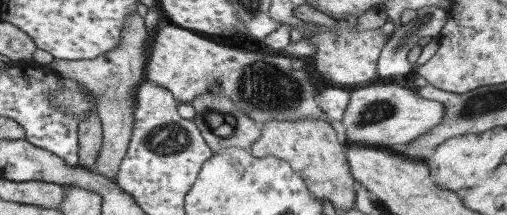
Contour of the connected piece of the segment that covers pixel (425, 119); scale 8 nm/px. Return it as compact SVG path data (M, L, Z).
M367 84L349 93L340 123L347 143L396 149L423 136L441 120L442 114L441 103L424 99L410 89L396 84Z

